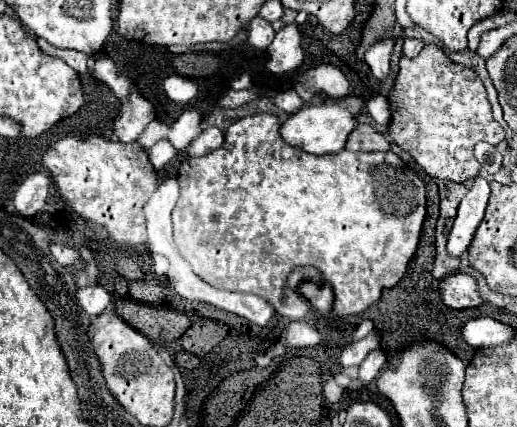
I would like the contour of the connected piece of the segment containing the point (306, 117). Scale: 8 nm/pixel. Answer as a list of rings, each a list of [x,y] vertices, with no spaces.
[[[306,104],[298,112],[294,112],[286,122],[280,126],[280,136],[286,144],[300,148],[310,154],[334,154],[340,152],[346,144],[346,136],[354,130],[354,124],[358,124],[356,116],[352,116],[348,110],[344,110],[338,104]]]

